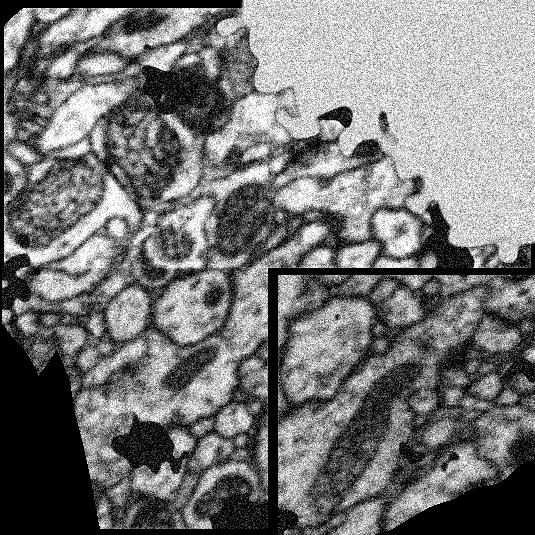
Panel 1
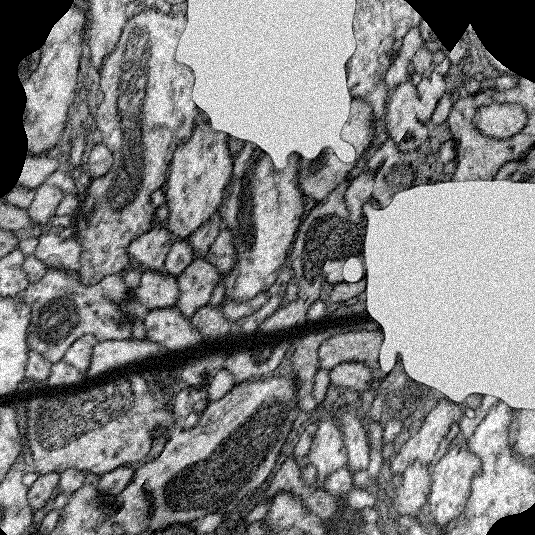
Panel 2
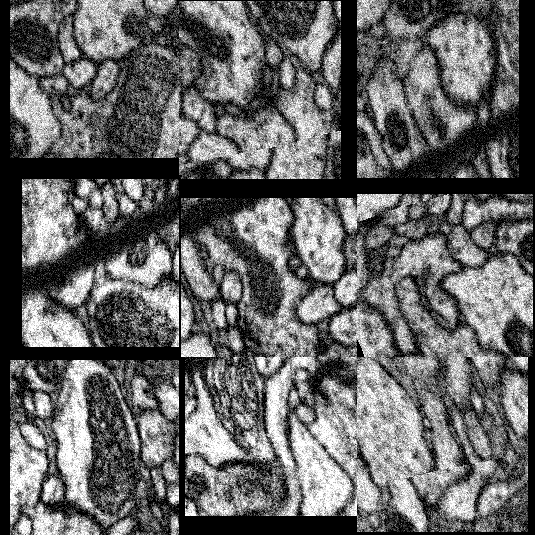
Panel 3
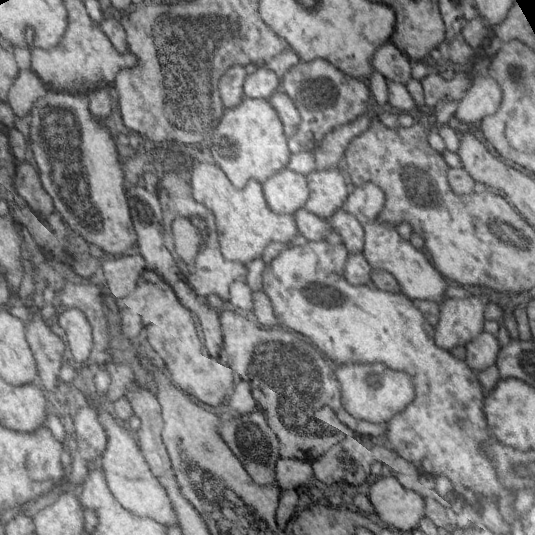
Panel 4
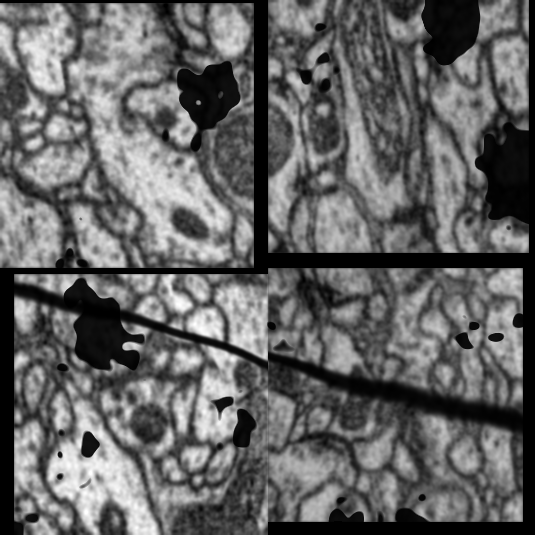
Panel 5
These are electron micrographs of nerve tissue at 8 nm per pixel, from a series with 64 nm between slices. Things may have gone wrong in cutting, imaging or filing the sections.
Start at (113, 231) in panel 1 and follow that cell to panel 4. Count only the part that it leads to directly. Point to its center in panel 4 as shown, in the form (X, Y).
(288, 501)

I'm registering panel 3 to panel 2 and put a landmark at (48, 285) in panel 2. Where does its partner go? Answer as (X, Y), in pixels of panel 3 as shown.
(508, 237)

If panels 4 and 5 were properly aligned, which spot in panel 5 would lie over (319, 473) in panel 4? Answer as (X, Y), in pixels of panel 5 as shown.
(282, 72)

